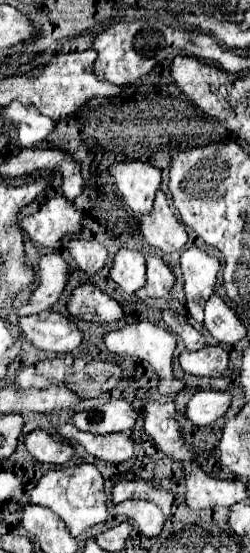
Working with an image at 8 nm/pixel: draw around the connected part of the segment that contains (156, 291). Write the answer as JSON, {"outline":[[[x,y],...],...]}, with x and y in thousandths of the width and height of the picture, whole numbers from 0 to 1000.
{"outline":[[[588,463],[588,514],[548,528],[556,539],[652,539],[700,514],[676,481],[620,463]]]}

